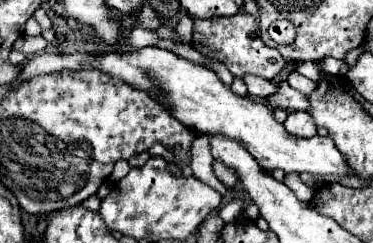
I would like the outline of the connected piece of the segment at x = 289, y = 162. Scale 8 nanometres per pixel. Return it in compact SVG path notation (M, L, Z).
M141 47L135 51L123 53L39 53L33 55L19 71L17 83L29 81L35 75L51 75L61 71L85 71L99 69L113 79L121 79L137 91L149 93L149 97L157 103L163 103L167 111L179 119L185 127L191 127L199 133L223 135L237 143L241 143L265 171L283 169L285 173L311 173L311 175L335 175L335 177L351 177L353 171L345 159L345 155L335 147L329 137L309 137L297 139L291 137L281 123L271 117L271 109L265 103L255 103L247 97L239 97L225 87L219 77L201 65L195 65L187 59L177 57L171 51L163 51L159 47Z

